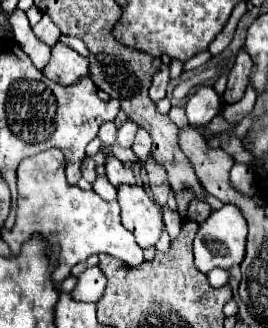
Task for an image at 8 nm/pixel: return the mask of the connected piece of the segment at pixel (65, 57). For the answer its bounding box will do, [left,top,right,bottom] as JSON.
[43,42,89,86]

